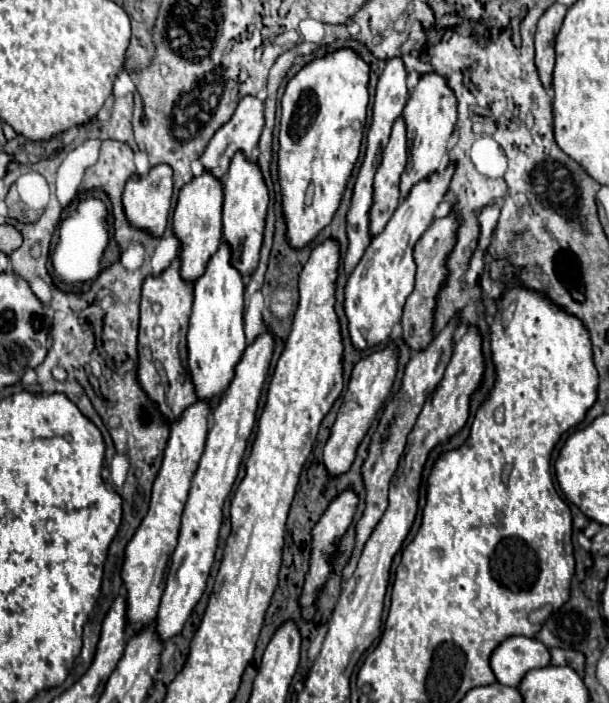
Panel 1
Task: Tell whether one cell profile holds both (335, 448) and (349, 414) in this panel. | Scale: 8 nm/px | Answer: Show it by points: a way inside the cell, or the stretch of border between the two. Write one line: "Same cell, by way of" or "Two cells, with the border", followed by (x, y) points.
Same cell, by way of (342, 431)

